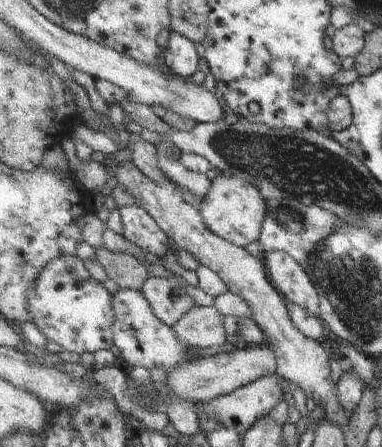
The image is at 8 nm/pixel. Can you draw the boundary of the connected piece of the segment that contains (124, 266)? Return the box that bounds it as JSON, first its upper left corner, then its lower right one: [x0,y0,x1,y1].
[95,243,148,292]

